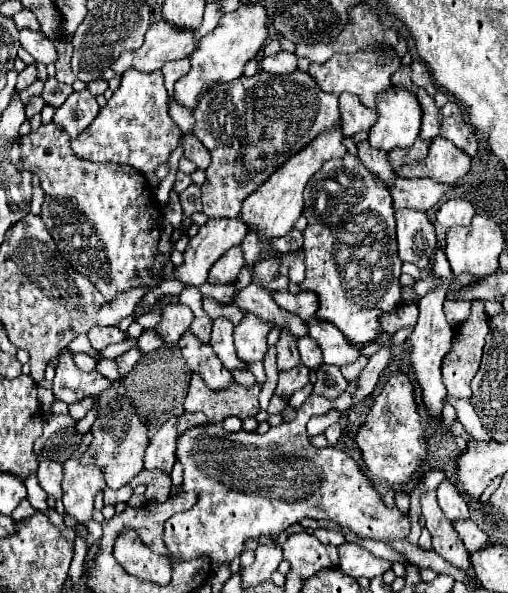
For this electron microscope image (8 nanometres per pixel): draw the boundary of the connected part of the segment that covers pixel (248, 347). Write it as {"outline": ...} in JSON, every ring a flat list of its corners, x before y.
{"outline":[[245,311,243,319,235,325,233,337,235,337,235,349,239,359,253,363,253,361,263,361,267,353,267,335,273,329,273,323,267,323,253,313]]}

